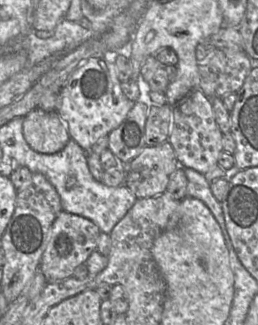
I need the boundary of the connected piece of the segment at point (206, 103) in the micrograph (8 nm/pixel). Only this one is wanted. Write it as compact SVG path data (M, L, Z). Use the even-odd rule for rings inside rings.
M199 88L190 91L172 106L171 129L167 141L172 145L182 168L191 168L204 175L217 164L223 151L223 133L215 120L212 99Z

